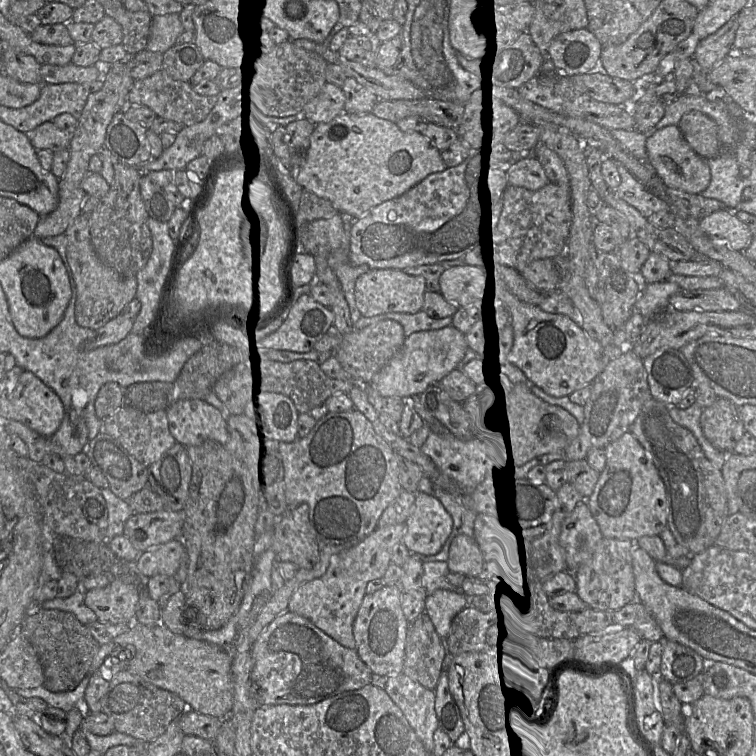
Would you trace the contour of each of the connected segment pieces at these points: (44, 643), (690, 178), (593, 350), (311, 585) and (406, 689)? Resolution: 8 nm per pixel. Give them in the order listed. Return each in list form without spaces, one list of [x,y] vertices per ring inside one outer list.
[[[33,608],[19,630],[34,647],[43,669],[43,686],[50,692],[74,690],[88,673],[99,650],[99,644],[72,613],[56,609]]]
[[[678,125],[653,130],[649,133],[646,145],[648,161],[666,186],[690,194],[702,194],[710,185],[712,175],[708,159],[694,150]]]
[[[536,305],[517,306],[506,322],[515,323],[521,332],[508,361],[512,361],[533,385],[554,397],[569,396],[593,384],[607,363],[621,353],[614,344],[603,347],[568,316],[546,312]]]
[[[404,524],[377,527],[369,536],[353,547],[335,554],[327,571],[295,590],[288,604],[288,611],[310,620],[342,646],[356,650],[353,623],[366,595],[367,584],[381,579],[390,565],[394,548],[402,543]]]
[[[403,672],[387,677],[383,689],[401,709],[424,748],[432,754],[433,735],[439,728],[434,690],[425,688]]]

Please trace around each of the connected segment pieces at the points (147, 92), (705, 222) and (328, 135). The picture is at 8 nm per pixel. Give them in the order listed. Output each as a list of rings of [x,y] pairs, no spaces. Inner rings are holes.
[[[162,70],[143,80],[134,81],[127,104],[143,105],[150,108],[158,117],[191,126],[203,121],[216,104],[216,97],[199,96],[190,83],[175,81]]]
[[[727,208],[701,219],[700,227],[708,236],[739,252],[744,252],[755,237],[750,228],[737,217],[736,212]]]
[[[342,111],[329,122],[316,124],[316,127],[310,137],[310,144],[307,149],[303,164],[299,168],[296,168],[296,171],[294,171],[294,179],[296,183],[303,189],[308,190],[314,195],[327,200],[338,212],[347,215],[351,219],[357,219],[373,207],[404,194],[427,176],[437,172],[442,172],[445,169],[445,164],[441,159],[439,150],[431,147],[427,139],[419,133],[402,132],[395,123],[378,118],[370,113],[348,114]]]

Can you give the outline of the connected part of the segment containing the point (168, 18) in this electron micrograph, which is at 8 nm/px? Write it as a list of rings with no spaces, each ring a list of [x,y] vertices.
[[[179,14],[152,17],[146,50],[163,54],[176,44],[183,31]]]

